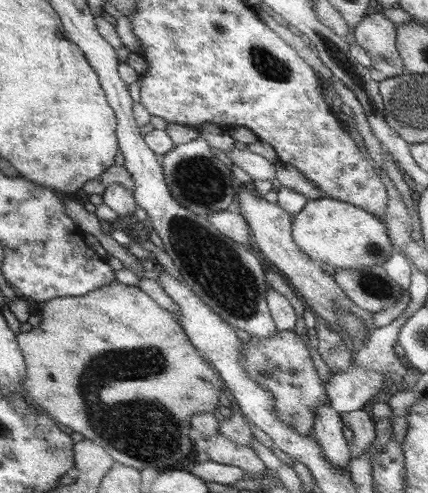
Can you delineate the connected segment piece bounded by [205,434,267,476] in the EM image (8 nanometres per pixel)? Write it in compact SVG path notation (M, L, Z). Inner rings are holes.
M222 434L208 437L208 451L205 454L210 461L238 466L242 471L255 476L264 473L267 467L248 445L238 445Z

